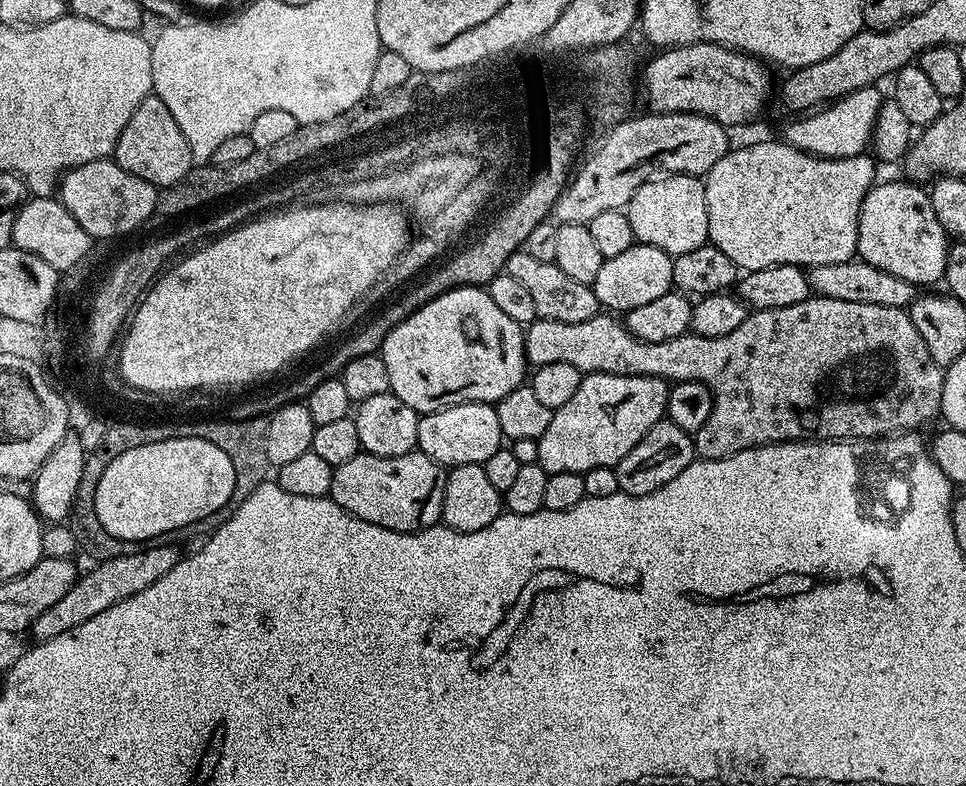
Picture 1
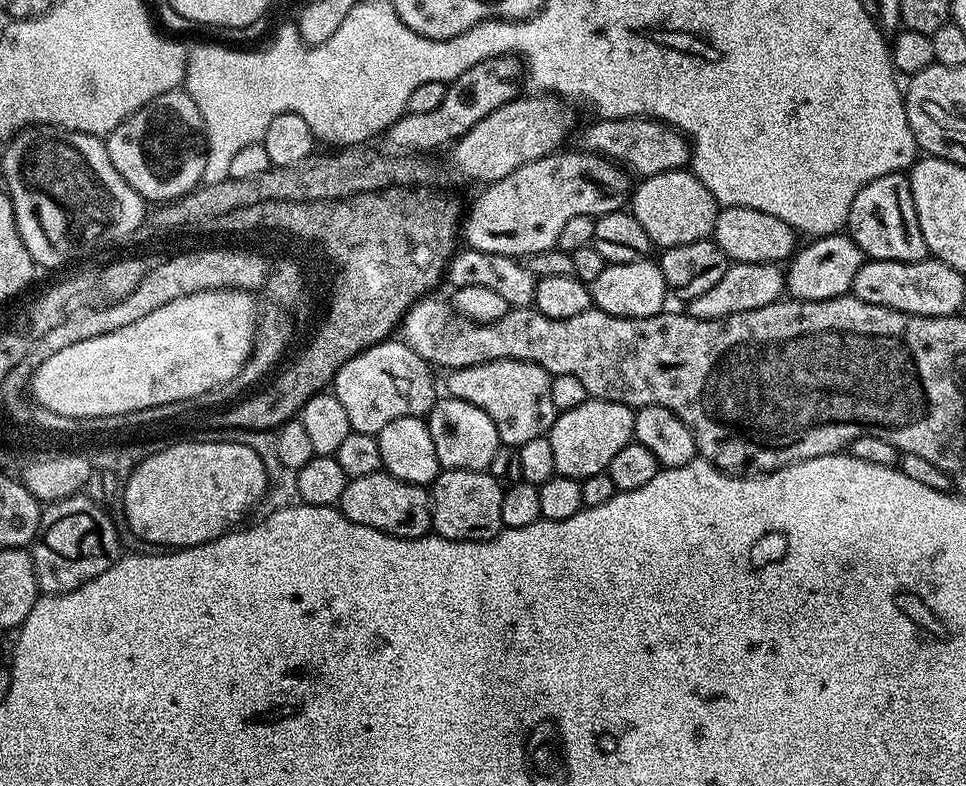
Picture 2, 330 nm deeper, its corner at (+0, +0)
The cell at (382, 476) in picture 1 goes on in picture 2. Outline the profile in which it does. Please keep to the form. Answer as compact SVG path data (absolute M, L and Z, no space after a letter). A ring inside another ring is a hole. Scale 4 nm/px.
M386 471L349 480L338 505L340 512L358 526L370 526L388 536L417 540L432 532L432 497L423 484L411 484L394 478Z

